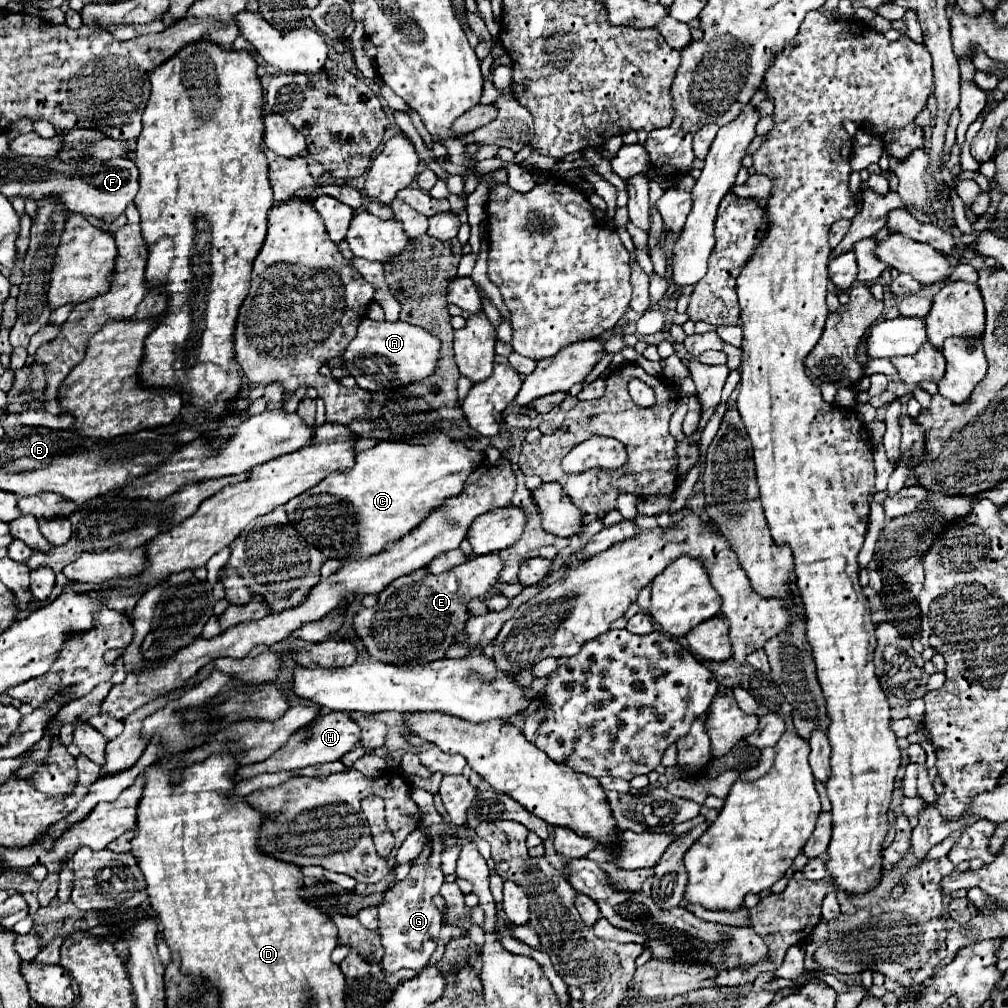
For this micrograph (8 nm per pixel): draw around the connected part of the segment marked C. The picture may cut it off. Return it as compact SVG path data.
M439 435L439 439L429 445L379 441L373 449L359 451L351 469L327 475L319 487L311 487L311 491L291 499L291 503L285 505L285 513L299 535L325 557L339 559L343 563L351 559L367 559L371 555L379 555L387 543L399 541L411 533L429 513L441 507L445 499L459 495L467 477L483 463L483 459L485 455L481 451L471 451L463 447L463 443L455 443L455 439L447 439L447 435Z

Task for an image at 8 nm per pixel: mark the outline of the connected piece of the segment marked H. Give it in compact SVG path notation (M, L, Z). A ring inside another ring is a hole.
M329 711L319 715L319 719L315 719L311 725L299 729L297 733L293 733L289 737L289 741L275 751L271 757L267 757L265 761L259 763L251 763L247 767L241 767L237 773L237 779L251 779L259 773L275 773L275 771L295 771L295 769L303 769L309 765L319 765L319 763L327 763L327 761L337 761L341 759L347 751L351 751L361 739L361 729L359 725L349 717L349 713L337 713L337 711Z

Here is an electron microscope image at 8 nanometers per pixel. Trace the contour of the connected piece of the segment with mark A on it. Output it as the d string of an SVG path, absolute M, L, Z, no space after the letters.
M365 317L359 323L355 339L345 349L343 365L347 373L357 379L357 385L367 391L397 389L431 377L439 361L439 351L441 351L441 341L435 339L435 335L431 335L423 327L403 321L377 323Z

